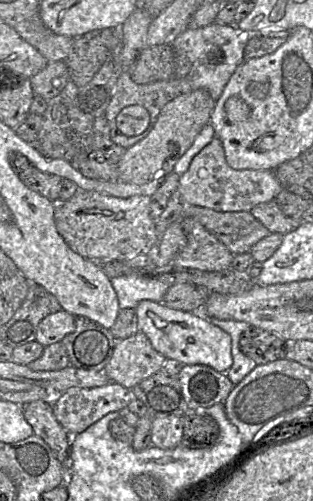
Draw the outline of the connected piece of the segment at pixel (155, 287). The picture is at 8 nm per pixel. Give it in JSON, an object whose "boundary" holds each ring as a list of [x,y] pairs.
{"boundary":[[[142,274],[120,276],[110,280],[117,294],[121,310],[135,309],[142,300],[162,302],[164,295],[171,286],[163,280]]]}

